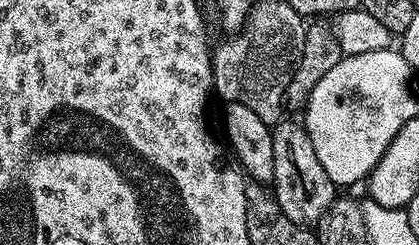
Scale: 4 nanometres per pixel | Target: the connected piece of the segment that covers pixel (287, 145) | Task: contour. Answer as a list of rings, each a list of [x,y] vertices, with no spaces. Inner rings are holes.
[[[298,121],[295,122],[277,122],[271,132],[275,173],[273,197],[281,212],[289,216],[289,220],[293,220],[298,226],[307,226],[318,223],[326,214],[337,197],[337,187],[329,180],[325,168],[321,168],[321,160],[317,160],[317,152],[313,148],[313,140],[309,140],[307,127]]]

